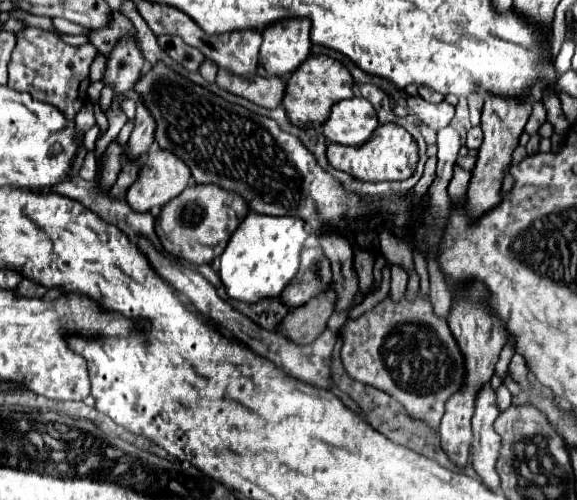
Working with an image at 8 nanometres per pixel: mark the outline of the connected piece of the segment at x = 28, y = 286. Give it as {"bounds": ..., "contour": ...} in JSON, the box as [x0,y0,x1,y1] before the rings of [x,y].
{"bounds":[17,279,47,297],"contour":[[[23,279],[23,281],[19,283],[17,291],[21,291],[21,295],[25,295],[25,297],[43,297],[43,295],[47,293],[45,287],[41,287],[39,283],[35,283],[35,281],[31,281],[31,279]]]}

